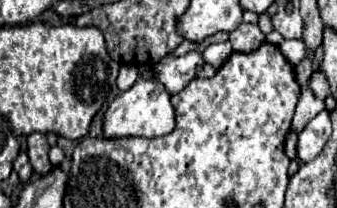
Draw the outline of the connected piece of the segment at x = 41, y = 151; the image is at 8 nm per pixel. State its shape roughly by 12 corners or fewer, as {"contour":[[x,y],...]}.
{"contour":[[31,133],[27,153],[35,173],[45,175],[49,163],[49,143],[43,133]]}

